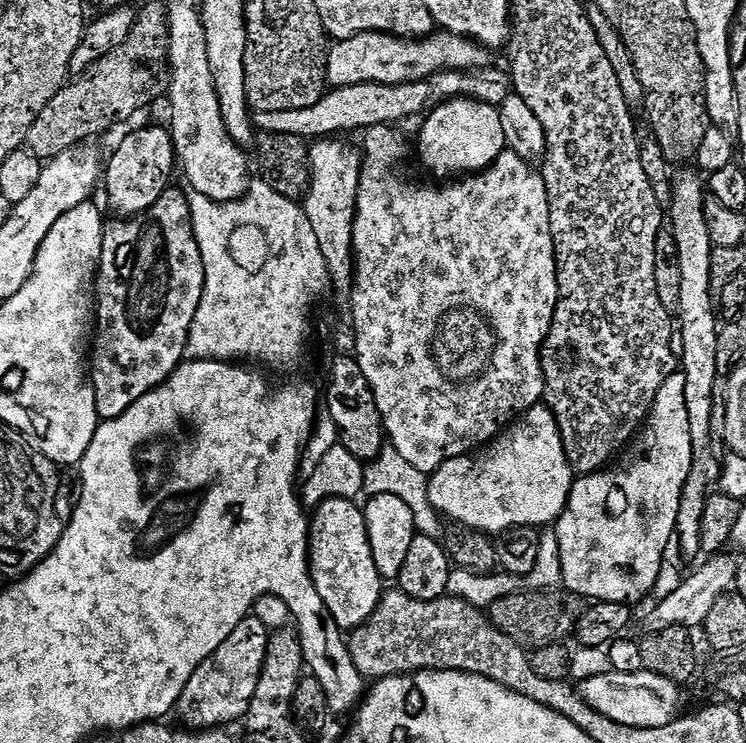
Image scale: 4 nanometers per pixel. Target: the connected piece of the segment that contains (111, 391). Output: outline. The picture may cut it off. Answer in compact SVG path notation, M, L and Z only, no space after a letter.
M169 190L150 206L141 216L135 218L116 218L105 227L104 241L102 242L102 254L100 255L100 266L96 273L96 290L94 293L94 343L90 348L90 379L94 390L94 402L100 415L101 421L118 418L138 398L150 394L160 384L165 384L176 372L181 364L185 363L184 351L190 338L190 326L194 322L194 314L198 314L198 306L202 302L204 293L204 267L202 266L202 250L194 238L194 226L192 225L192 215L188 205L188 196L185 193Z

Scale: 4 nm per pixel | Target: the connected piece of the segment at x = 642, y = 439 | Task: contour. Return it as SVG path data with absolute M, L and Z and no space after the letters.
M683 371L672 372L670 378L662 382L662 390L658 390L658 398L631 448L632 452L623 453L625 456L624 461L623 456L619 461L620 468L609 467L573 479L564 512L554 525L562 562L563 587L588 602L636 606L660 580L660 563L664 560L668 543L673 543L682 490L692 469L690 414L686 414L686 378Z

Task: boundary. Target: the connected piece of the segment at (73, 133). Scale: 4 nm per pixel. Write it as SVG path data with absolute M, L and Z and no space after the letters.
M152 2L139 9L134 30L122 46L110 50L98 62L75 78L46 102L46 110L38 114L34 126L26 134L27 151L33 152L41 162L52 160L58 154L81 147L83 140L92 140L115 124L124 124L168 93L170 69L168 63L168 16L163 3Z

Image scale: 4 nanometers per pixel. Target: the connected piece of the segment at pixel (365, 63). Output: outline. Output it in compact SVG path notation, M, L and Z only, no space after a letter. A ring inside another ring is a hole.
M443 30L429 37L405 38L384 32L363 32L354 38L335 41L328 51L327 85L332 88L366 84L400 85L402 82L424 80L440 71L472 71L493 65L493 53L468 40Z

